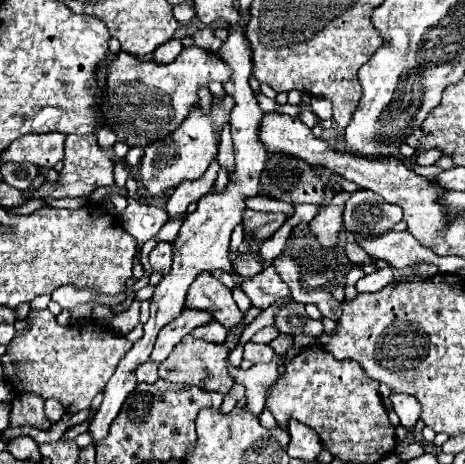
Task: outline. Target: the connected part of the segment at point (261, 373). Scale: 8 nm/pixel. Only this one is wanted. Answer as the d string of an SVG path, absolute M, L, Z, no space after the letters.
M275 355L271 363L263 363L263 365L253 365L251 369L241 369L241 367L233 367L227 361L227 369L231 373L231 377L235 379L235 383L241 383L245 387L245 409L253 415L261 415L263 405L265 405L265 395L267 395L267 387L271 387L271 383L275 383L277 379L277 369L279 365L287 361L287 355Z

